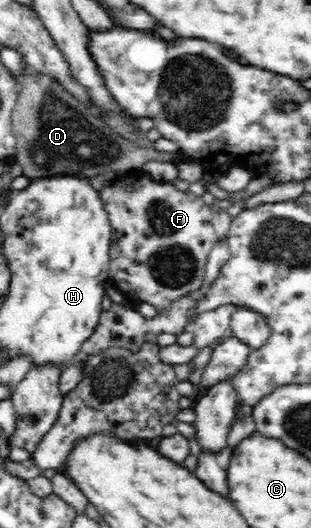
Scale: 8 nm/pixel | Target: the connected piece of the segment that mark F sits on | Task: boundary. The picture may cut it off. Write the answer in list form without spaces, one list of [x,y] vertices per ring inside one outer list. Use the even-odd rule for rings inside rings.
[[[131,169],[118,175],[117,180],[100,191],[108,207],[113,227],[112,246],[108,277],[123,294],[131,294],[142,302],[157,309],[157,314],[169,312],[176,302],[199,291],[205,283],[205,267],[211,245],[218,234],[211,223],[211,211],[205,201],[193,191],[175,189],[173,183],[156,182],[142,173]]]

